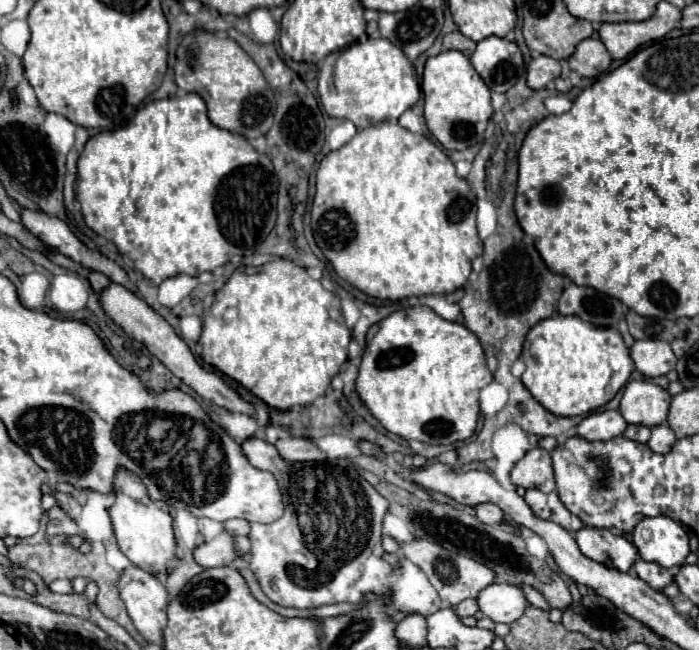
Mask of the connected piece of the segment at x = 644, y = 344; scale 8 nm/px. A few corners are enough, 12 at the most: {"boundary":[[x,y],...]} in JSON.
{"boundary":[[636,340],[630,354],[650,378],[676,368],[672,346]]}

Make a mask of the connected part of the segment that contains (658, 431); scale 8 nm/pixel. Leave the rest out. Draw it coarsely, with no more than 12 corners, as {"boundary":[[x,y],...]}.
{"boundary":[[664,422],[652,428],[648,446],[658,454],[670,452],[676,436]]}

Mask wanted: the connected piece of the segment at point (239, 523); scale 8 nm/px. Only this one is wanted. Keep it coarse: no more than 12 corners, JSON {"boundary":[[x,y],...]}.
{"boundary":[[228,520],[224,528],[234,536],[250,534],[248,520]]}

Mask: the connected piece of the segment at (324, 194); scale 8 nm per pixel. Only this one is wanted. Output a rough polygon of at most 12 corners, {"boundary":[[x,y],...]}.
{"boundary":[[430,138],[322,158],[312,230],[382,300],[454,292],[476,196]]}

